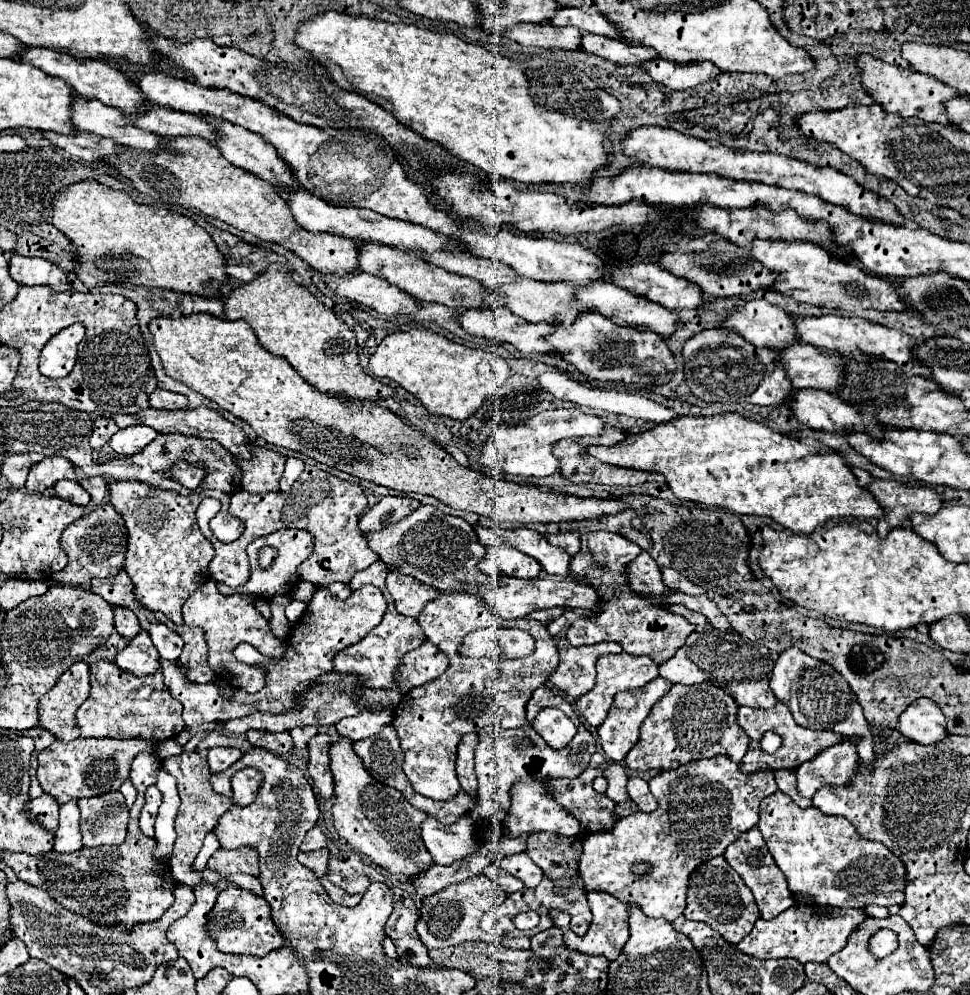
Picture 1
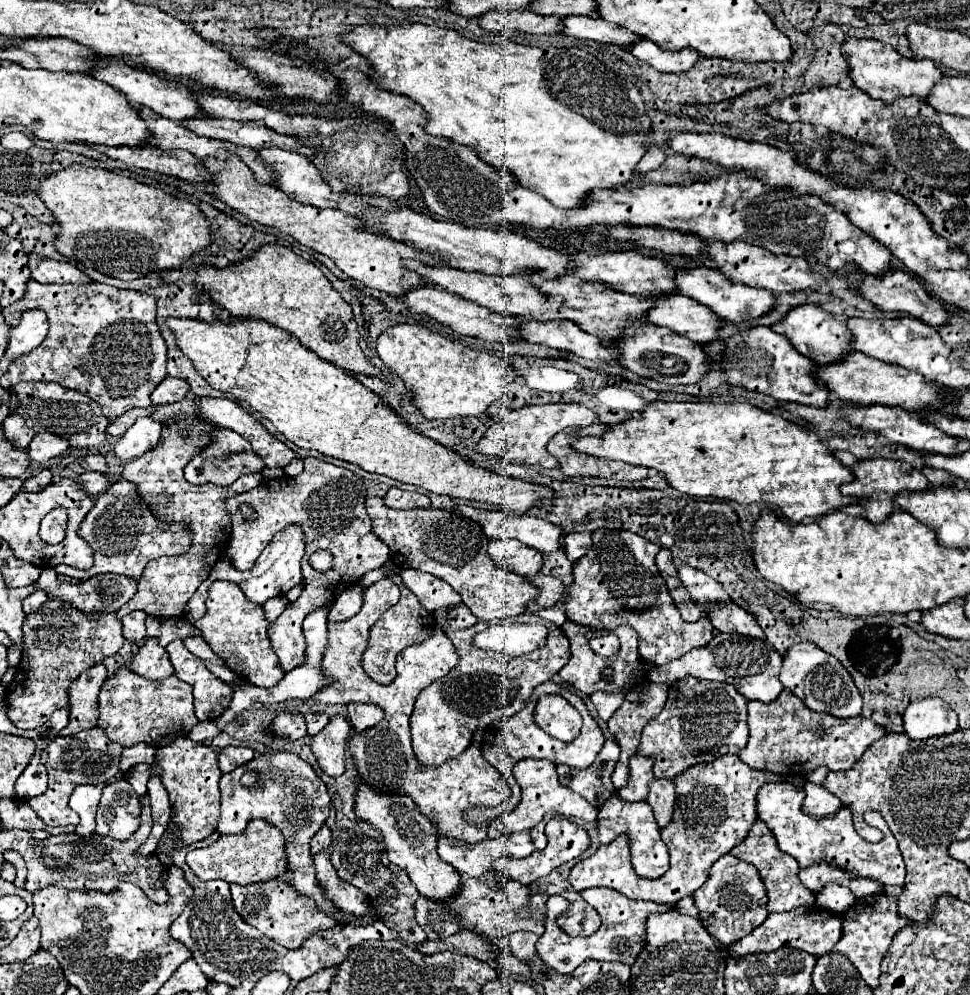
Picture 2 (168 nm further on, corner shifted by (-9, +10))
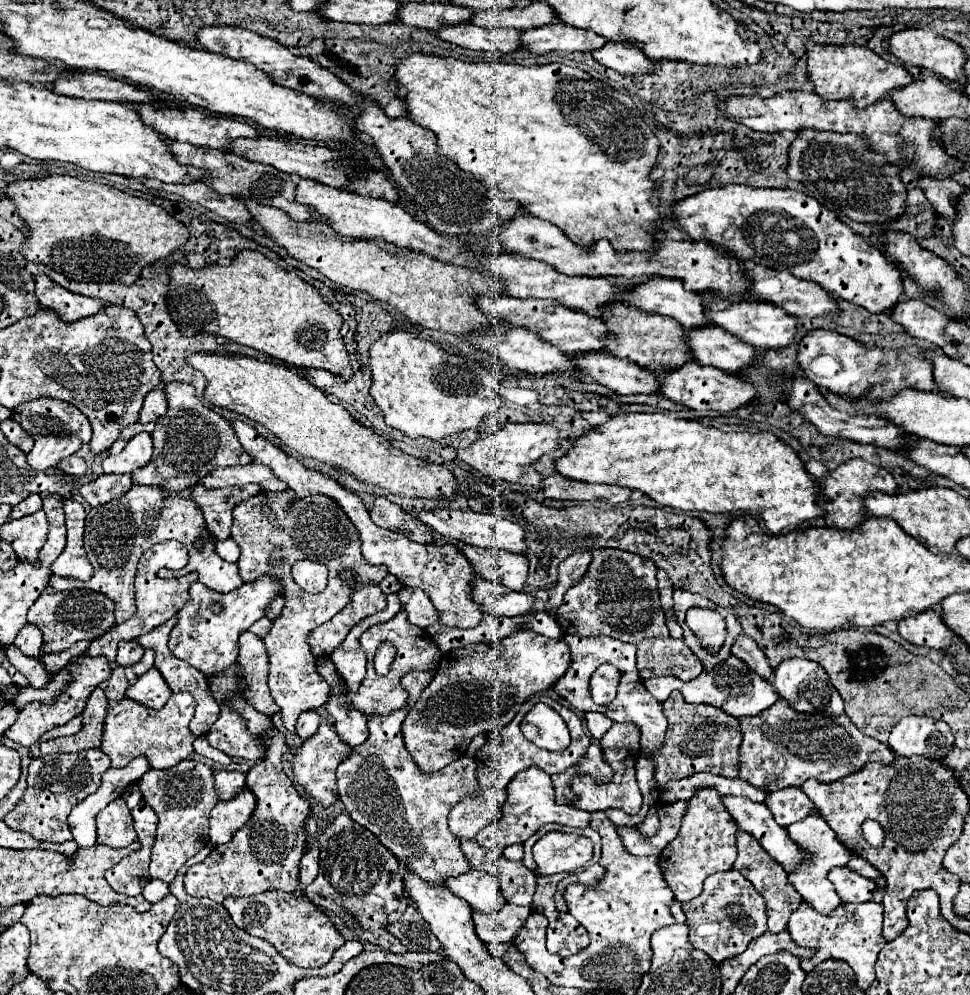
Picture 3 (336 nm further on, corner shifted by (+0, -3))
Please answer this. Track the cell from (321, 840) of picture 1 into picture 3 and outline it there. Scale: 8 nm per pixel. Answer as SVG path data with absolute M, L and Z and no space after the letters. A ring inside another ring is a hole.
M309 848L309 850L305 852L305 856L301 858L299 884L301 884L303 888L305 888L305 886L309 886L309 884L317 878L317 868L319 868L317 860L319 860L319 850L317 850L317 848Z

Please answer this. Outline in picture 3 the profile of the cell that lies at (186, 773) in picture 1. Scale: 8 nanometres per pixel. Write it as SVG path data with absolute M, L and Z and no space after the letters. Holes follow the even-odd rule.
M181 760L169 770L149 770L137 782L137 786L143 794L143 800L159 816L149 872L151 878L159 878L169 884L177 876L179 868L209 844L209 812L219 802L215 794L213 770L195 760Z

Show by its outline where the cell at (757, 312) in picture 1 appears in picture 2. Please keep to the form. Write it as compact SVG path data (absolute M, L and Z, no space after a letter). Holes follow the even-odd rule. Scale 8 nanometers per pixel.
M800 305L790 309L782 319L780 319L780 329L782 333L790 339L790 343L806 357L814 359L814 363L832 363L838 361L840 355L850 351L850 331L846 325L838 319L834 319L830 313L820 309L818 305Z

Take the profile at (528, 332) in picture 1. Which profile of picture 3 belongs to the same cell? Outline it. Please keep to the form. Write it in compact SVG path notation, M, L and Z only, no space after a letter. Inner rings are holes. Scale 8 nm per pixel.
M609 352L577 356L579 372L595 378L595 382L607 386L619 396L631 394L659 394L661 382L651 370L639 368L629 360L621 360Z

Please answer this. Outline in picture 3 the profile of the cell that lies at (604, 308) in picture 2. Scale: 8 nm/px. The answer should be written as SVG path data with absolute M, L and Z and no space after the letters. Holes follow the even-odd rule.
M617 304L617 308L615 306L605 308L603 316L611 332L609 342L605 342L605 346L613 356L627 358L639 364L641 368L649 368L651 372L657 374L677 370L683 364L693 362L693 356L689 356L689 348L685 348L685 330L681 328L681 324L677 324L677 320L651 312L645 314L639 308L623 306L623 304Z

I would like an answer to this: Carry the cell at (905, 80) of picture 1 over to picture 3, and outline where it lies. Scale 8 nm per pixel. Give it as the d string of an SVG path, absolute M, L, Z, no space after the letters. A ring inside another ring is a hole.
M813 40L805 42L807 52L807 76L815 88L815 94L823 100L845 100L853 98L857 108L865 108L877 100L889 98L891 90L911 84L913 78L901 64L883 60L879 54L865 46L835 46L835 44L817 44Z

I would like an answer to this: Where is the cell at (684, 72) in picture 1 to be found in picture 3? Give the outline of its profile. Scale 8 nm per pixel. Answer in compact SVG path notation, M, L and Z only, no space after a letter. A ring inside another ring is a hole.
M607 42L599 50L593 50L591 54L601 66L611 68L619 74L645 74L651 72L653 68L653 62L631 44Z

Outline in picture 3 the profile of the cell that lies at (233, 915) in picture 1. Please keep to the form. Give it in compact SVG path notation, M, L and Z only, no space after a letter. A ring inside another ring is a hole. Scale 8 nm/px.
M269 890L249 898L225 898L223 906L239 928L271 942L281 952L281 956L303 968L317 968L327 964L333 952L345 942L331 918L305 896Z

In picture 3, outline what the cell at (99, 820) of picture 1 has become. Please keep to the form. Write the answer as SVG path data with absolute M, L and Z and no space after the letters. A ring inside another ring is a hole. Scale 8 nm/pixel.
M125 798L113 800L97 814L97 844L123 848L129 846L135 838L131 810L127 808Z

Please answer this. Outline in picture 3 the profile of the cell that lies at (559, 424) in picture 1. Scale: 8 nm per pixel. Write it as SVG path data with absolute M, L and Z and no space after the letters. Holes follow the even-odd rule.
M507 424L499 432L493 432L473 442L467 450L463 450L461 460L493 480L507 480L507 482L539 488L543 478L539 472L535 472L533 464L543 454L553 452L559 446L557 434L559 434L557 428L551 424Z

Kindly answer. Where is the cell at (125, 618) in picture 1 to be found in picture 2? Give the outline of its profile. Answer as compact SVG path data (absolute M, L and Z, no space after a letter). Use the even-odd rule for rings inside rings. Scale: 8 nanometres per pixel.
M132 611L130 615L126 615L122 619L122 625L124 625L124 637L128 641L134 641L134 643L142 643L146 639L146 627L144 627L144 621L146 621L146 613L144 611Z

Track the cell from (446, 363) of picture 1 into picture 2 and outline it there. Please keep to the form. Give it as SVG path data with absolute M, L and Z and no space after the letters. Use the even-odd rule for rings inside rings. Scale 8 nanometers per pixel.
M400 323L390 327L378 337L378 355L386 367L398 373L398 377L404 381L406 389L412 391L414 395L414 405L420 409L420 413L426 419L452 419L452 417L474 417L482 415L488 405L496 399L500 399L506 391L508 385L516 379L516 369L502 357L482 353L476 349L470 349L458 341L446 339L422 325L408 325Z

